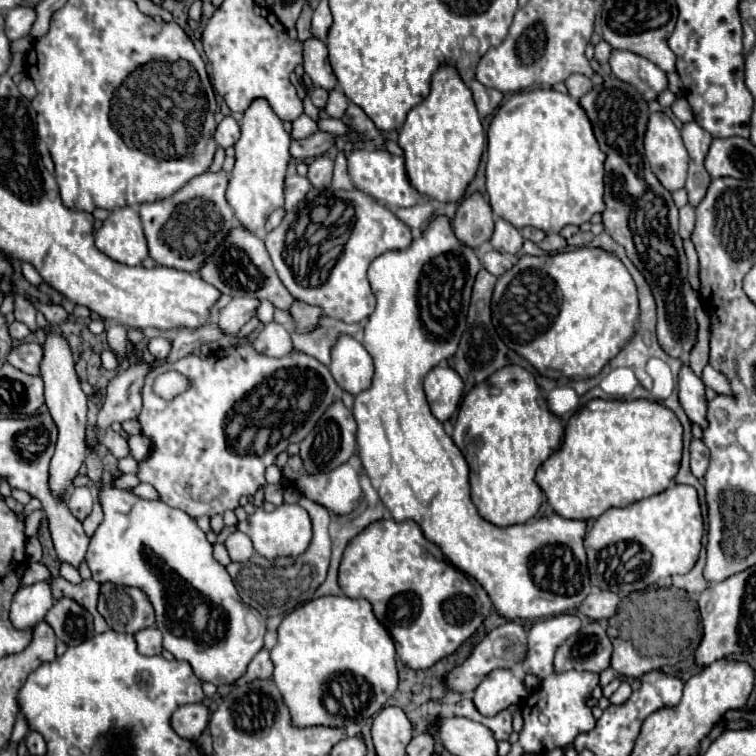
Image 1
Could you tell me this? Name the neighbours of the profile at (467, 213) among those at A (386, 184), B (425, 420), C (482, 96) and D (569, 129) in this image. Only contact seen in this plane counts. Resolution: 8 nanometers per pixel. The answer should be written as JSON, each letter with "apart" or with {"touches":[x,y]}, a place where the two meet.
{"A":"apart","B":{"touches":[459,240]},"C":"apart","D":{"touches":[490,206]}}

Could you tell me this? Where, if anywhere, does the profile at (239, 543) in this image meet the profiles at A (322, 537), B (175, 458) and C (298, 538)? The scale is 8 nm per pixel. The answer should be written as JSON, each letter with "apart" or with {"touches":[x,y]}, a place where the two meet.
{"A":{"touches":[244,560]},"B":"apart","C":{"touches":[249,538]}}

